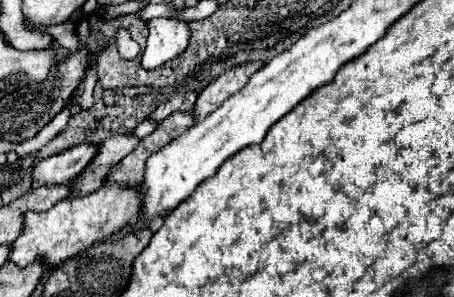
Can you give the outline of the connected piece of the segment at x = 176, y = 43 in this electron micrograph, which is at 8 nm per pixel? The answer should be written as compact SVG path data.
M150 19L148 45L142 55L142 67L156 69L186 51L190 43L190 27L178 19Z

